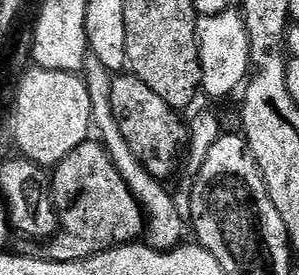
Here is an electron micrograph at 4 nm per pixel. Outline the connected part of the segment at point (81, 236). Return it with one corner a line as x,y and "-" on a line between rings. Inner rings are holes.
100,139
85,140
71,154
67,154
55,166
57,172
57,188
61,191
61,204
65,209
61,212
61,229
57,232
57,244
64,255
69,258
94,256
96,252
106,248
137,242
146,231
146,214
140,202
133,196
132,190
123,180
111,154

